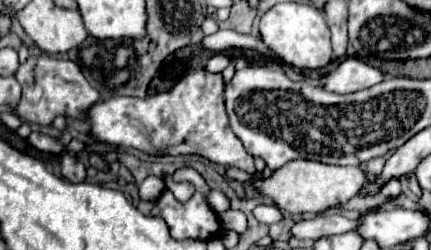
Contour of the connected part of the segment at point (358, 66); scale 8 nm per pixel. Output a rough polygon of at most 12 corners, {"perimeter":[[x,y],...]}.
{"perimeter":[[347,58],[325,76],[325,88],[349,94],[371,88],[385,74]]}

